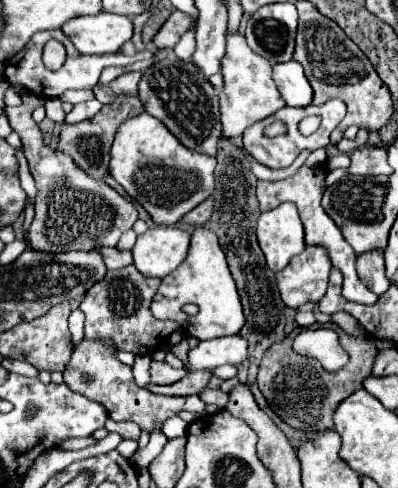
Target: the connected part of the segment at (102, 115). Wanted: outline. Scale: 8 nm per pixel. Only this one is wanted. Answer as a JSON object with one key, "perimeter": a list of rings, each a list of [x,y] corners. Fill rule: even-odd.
{"perimeter":[[[118,96],[112,104],[106,104],[94,118],[82,120],[78,124],[64,124],[60,130],[58,146],[56,150],[62,154],[68,154],[86,174],[90,174],[96,180],[104,180],[108,176],[108,162],[110,162],[110,146],[114,142],[116,128],[132,118],[144,112],[142,102],[136,96]]]}

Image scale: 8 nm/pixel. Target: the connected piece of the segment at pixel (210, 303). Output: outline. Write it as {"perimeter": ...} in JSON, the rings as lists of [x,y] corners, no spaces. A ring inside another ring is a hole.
{"perimeter":[[[206,228],[194,230],[186,262],[182,262],[182,266],[178,266],[178,270],[174,270],[170,278],[162,280],[152,300],[152,314],[158,320],[178,322],[188,336],[194,336],[198,340],[232,336],[240,332],[240,328],[244,326],[240,296],[234,284],[234,278],[228,270],[226,256],[218,244],[218,236],[212,230],[206,230]],[[190,302],[200,306],[200,316],[188,316],[182,312],[182,306]]]}

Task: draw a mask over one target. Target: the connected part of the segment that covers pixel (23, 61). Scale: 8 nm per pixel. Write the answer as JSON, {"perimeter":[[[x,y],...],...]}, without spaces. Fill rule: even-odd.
{"perimeter":[[[46,30],[46,32],[34,34],[34,38],[24,46],[24,50],[6,62],[4,76],[10,80],[10,84],[24,84],[30,92],[34,92],[34,94],[38,94],[38,96],[40,96],[40,90],[42,90],[42,94],[44,94],[46,98],[56,98],[56,96],[60,96],[60,94],[66,92],[66,90],[94,88],[96,82],[98,82],[98,78],[100,78],[100,72],[102,72],[106,66],[128,66],[128,64],[132,64],[132,62],[136,62],[136,60],[150,58],[152,54],[154,54],[154,52],[144,50],[144,52],[138,52],[136,56],[126,56],[126,54],[122,54],[122,52],[118,52],[118,54],[104,54],[104,56],[82,56],[82,54],[74,48],[74,44],[66,38],[66,34],[62,34],[62,30]],[[50,38],[60,40],[60,42],[66,46],[66,50],[68,50],[66,64],[64,64],[60,70],[56,70],[56,72],[48,70],[48,68],[44,66],[44,62],[42,62],[42,48],[44,48],[44,44],[46,44]]]}

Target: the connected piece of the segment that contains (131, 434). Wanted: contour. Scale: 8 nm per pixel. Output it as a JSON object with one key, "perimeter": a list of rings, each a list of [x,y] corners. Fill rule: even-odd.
{"perimeter":[[[106,420],[104,428],[108,432],[118,432],[122,438],[132,438],[132,440],[138,440],[140,436],[140,428],[134,424],[134,422],[114,422],[114,420]]]}

